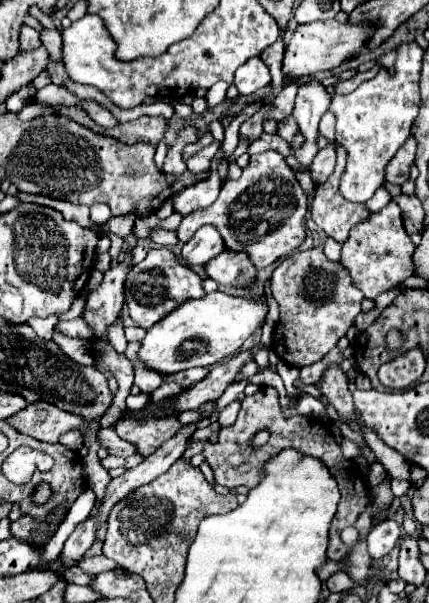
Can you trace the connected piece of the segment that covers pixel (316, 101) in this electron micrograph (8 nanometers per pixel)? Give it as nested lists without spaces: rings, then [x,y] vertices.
[[[320,82],[302,84],[298,88],[294,118],[298,120],[304,142],[298,150],[294,150],[293,154],[300,162],[300,166],[304,166],[306,170],[310,170],[310,164],[320,150],[318,148],[318,124],[320,124],[320,118],[328,112],[328,108],[330,108],[330,94]]]

